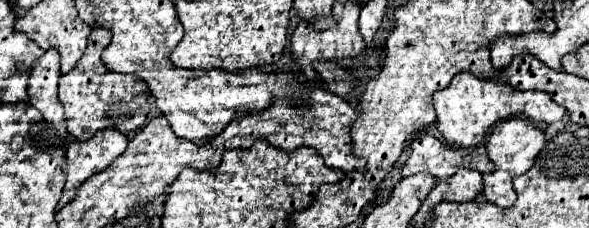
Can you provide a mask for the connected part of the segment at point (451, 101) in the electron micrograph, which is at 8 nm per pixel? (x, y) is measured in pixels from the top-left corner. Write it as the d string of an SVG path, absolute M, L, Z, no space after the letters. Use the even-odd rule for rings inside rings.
M459 72L451 84L433 94L433 106L437 112L437 128L449 146L473 148L485 140L487 130L499 122L513 116L525 118L529 122L557 122L563 118L565 108L551 100L547 92L519 92L507 84L497 84L493 80L479 80L471 72Z

